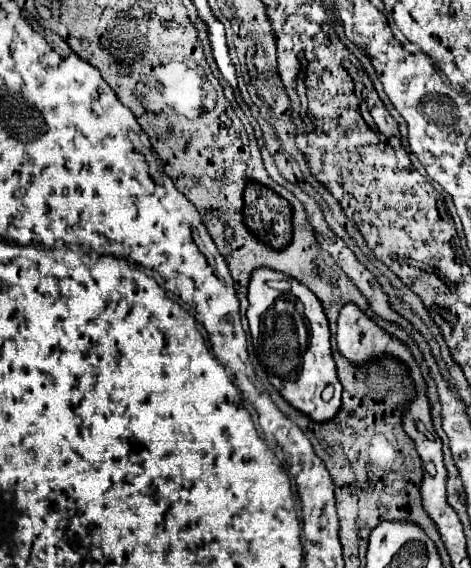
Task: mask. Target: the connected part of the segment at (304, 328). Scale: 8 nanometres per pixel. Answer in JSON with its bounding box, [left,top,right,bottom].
[247,268,341,422]

